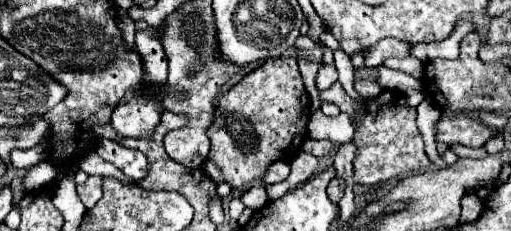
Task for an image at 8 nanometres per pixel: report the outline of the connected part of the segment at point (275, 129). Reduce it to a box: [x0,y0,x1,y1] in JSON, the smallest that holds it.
[206,57,310,189]

